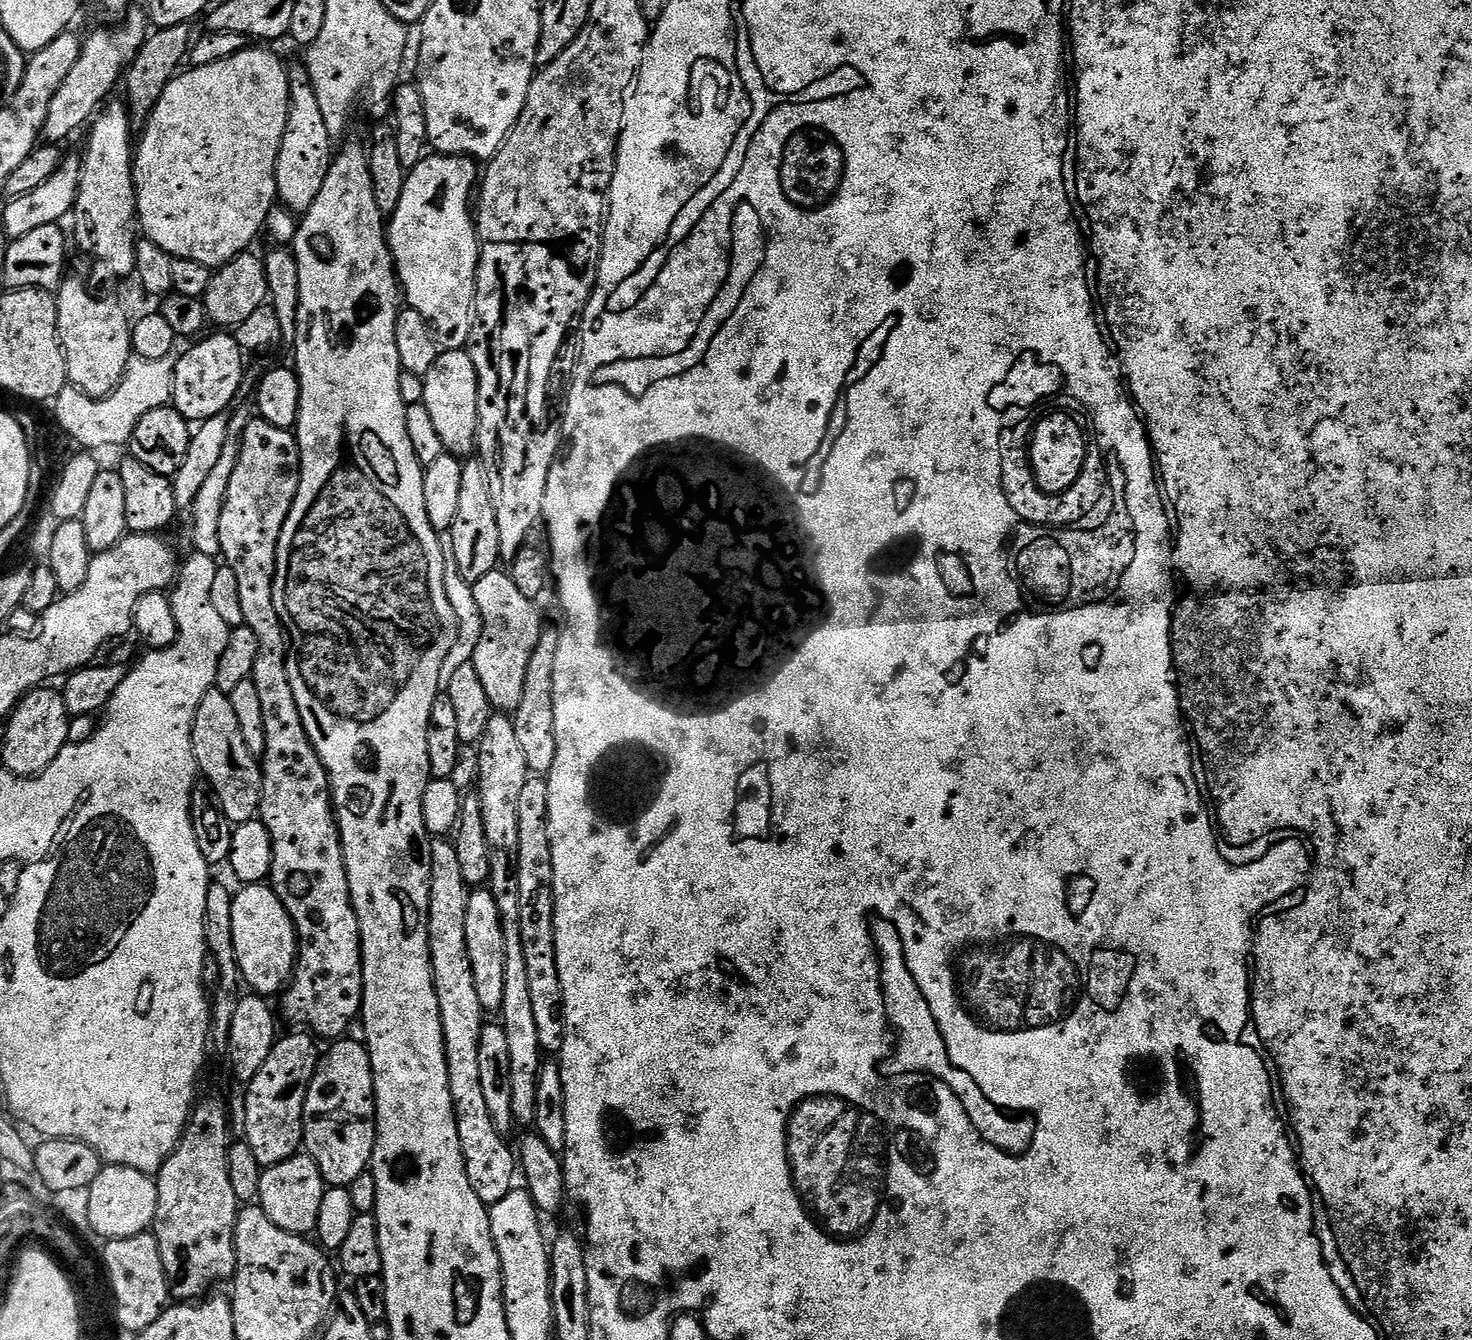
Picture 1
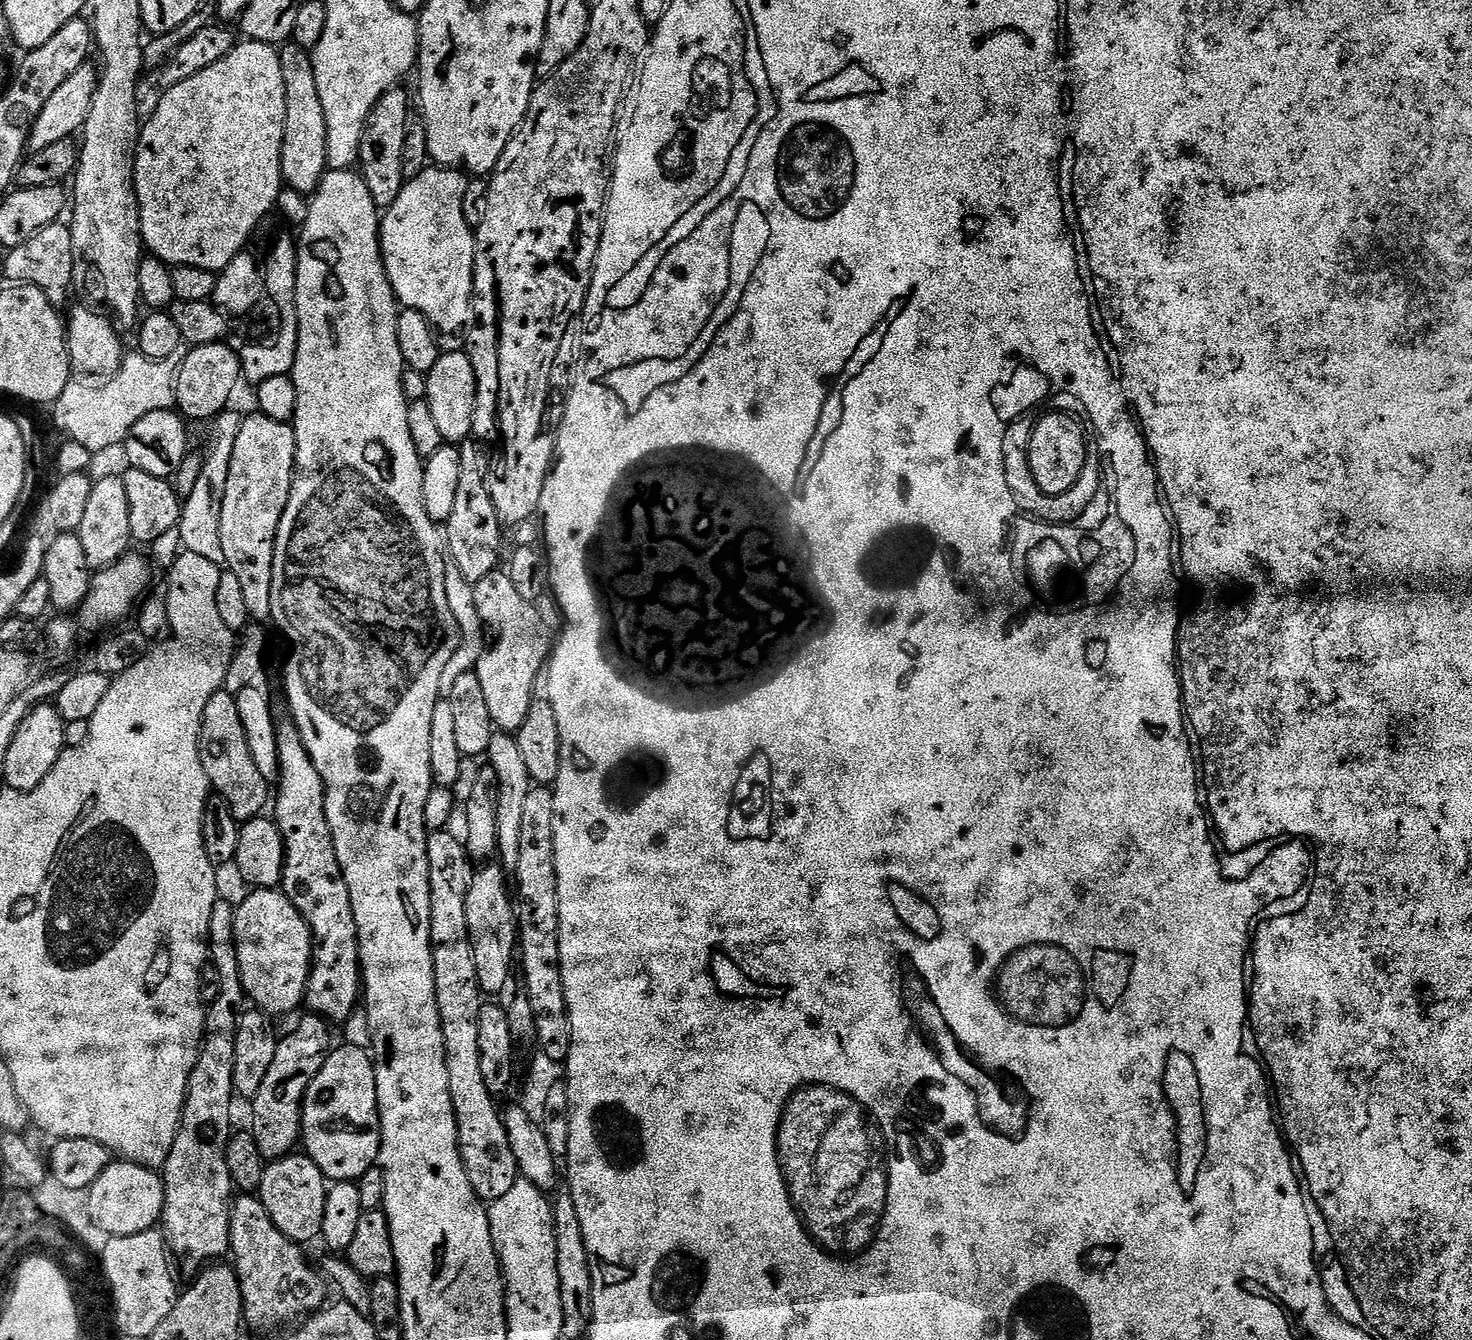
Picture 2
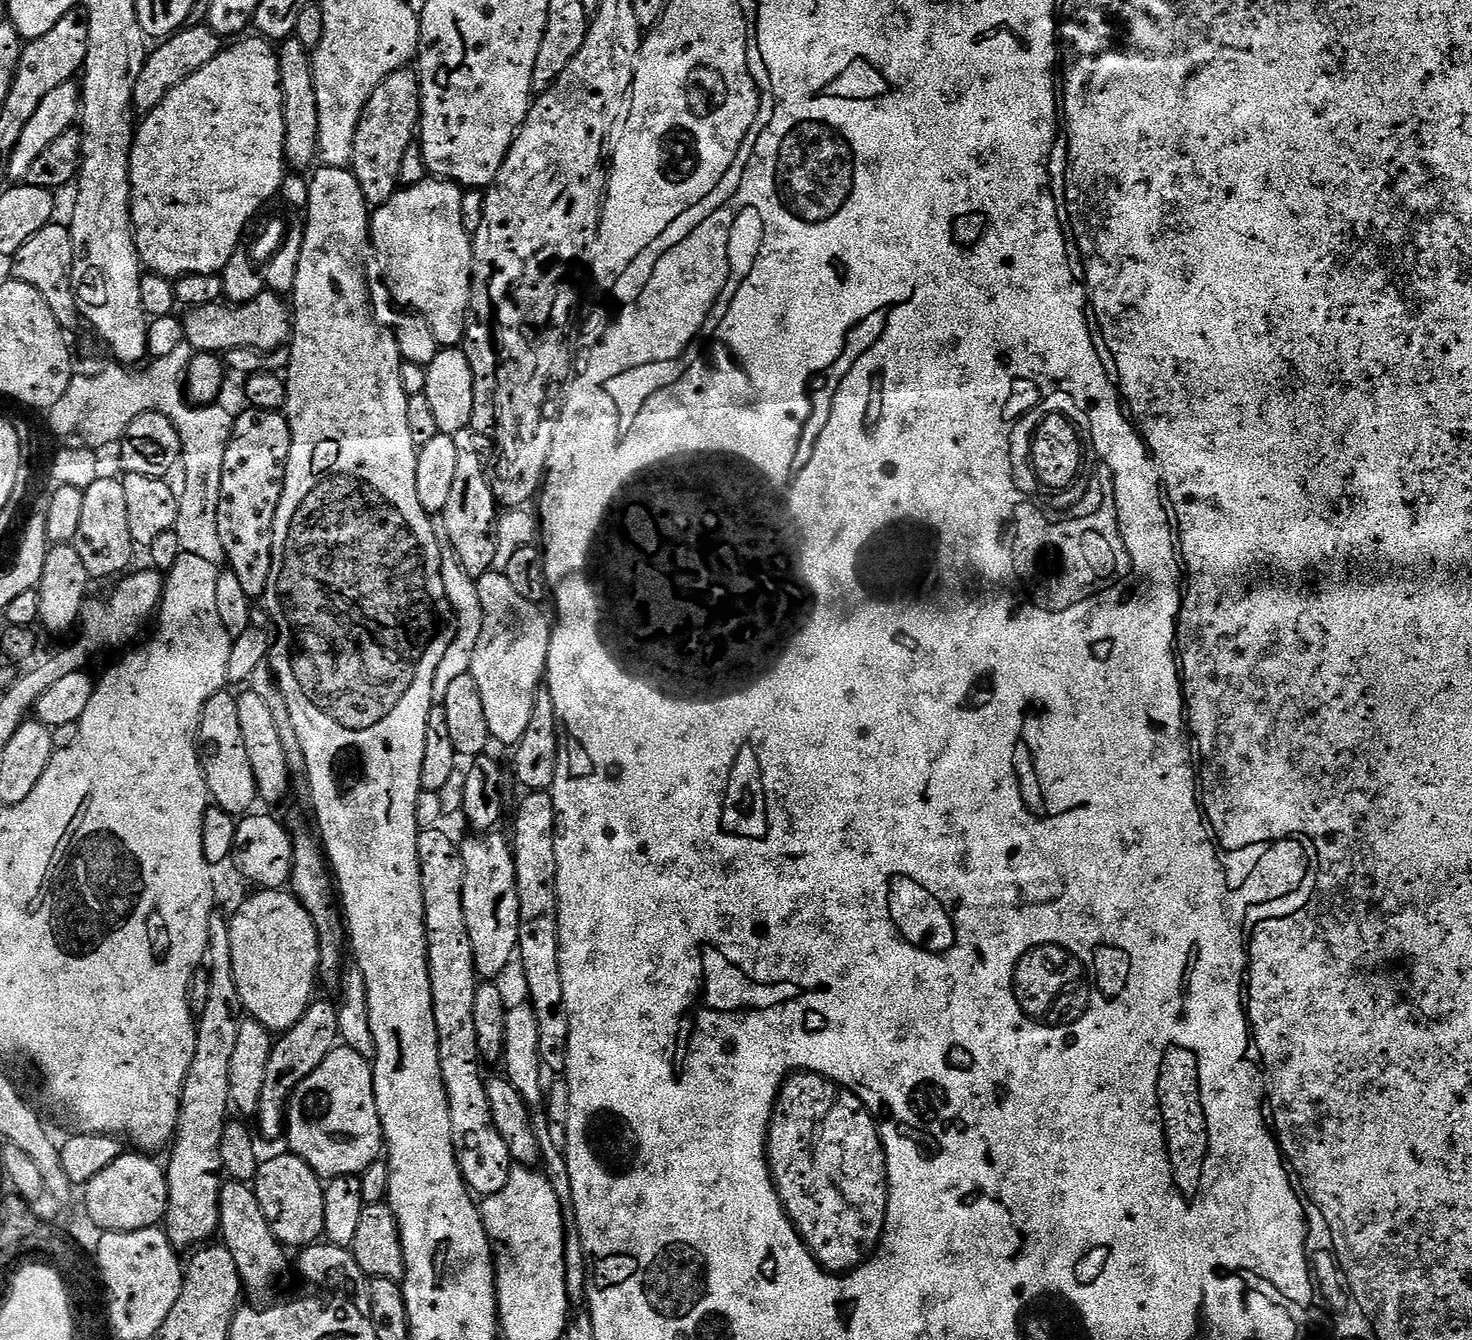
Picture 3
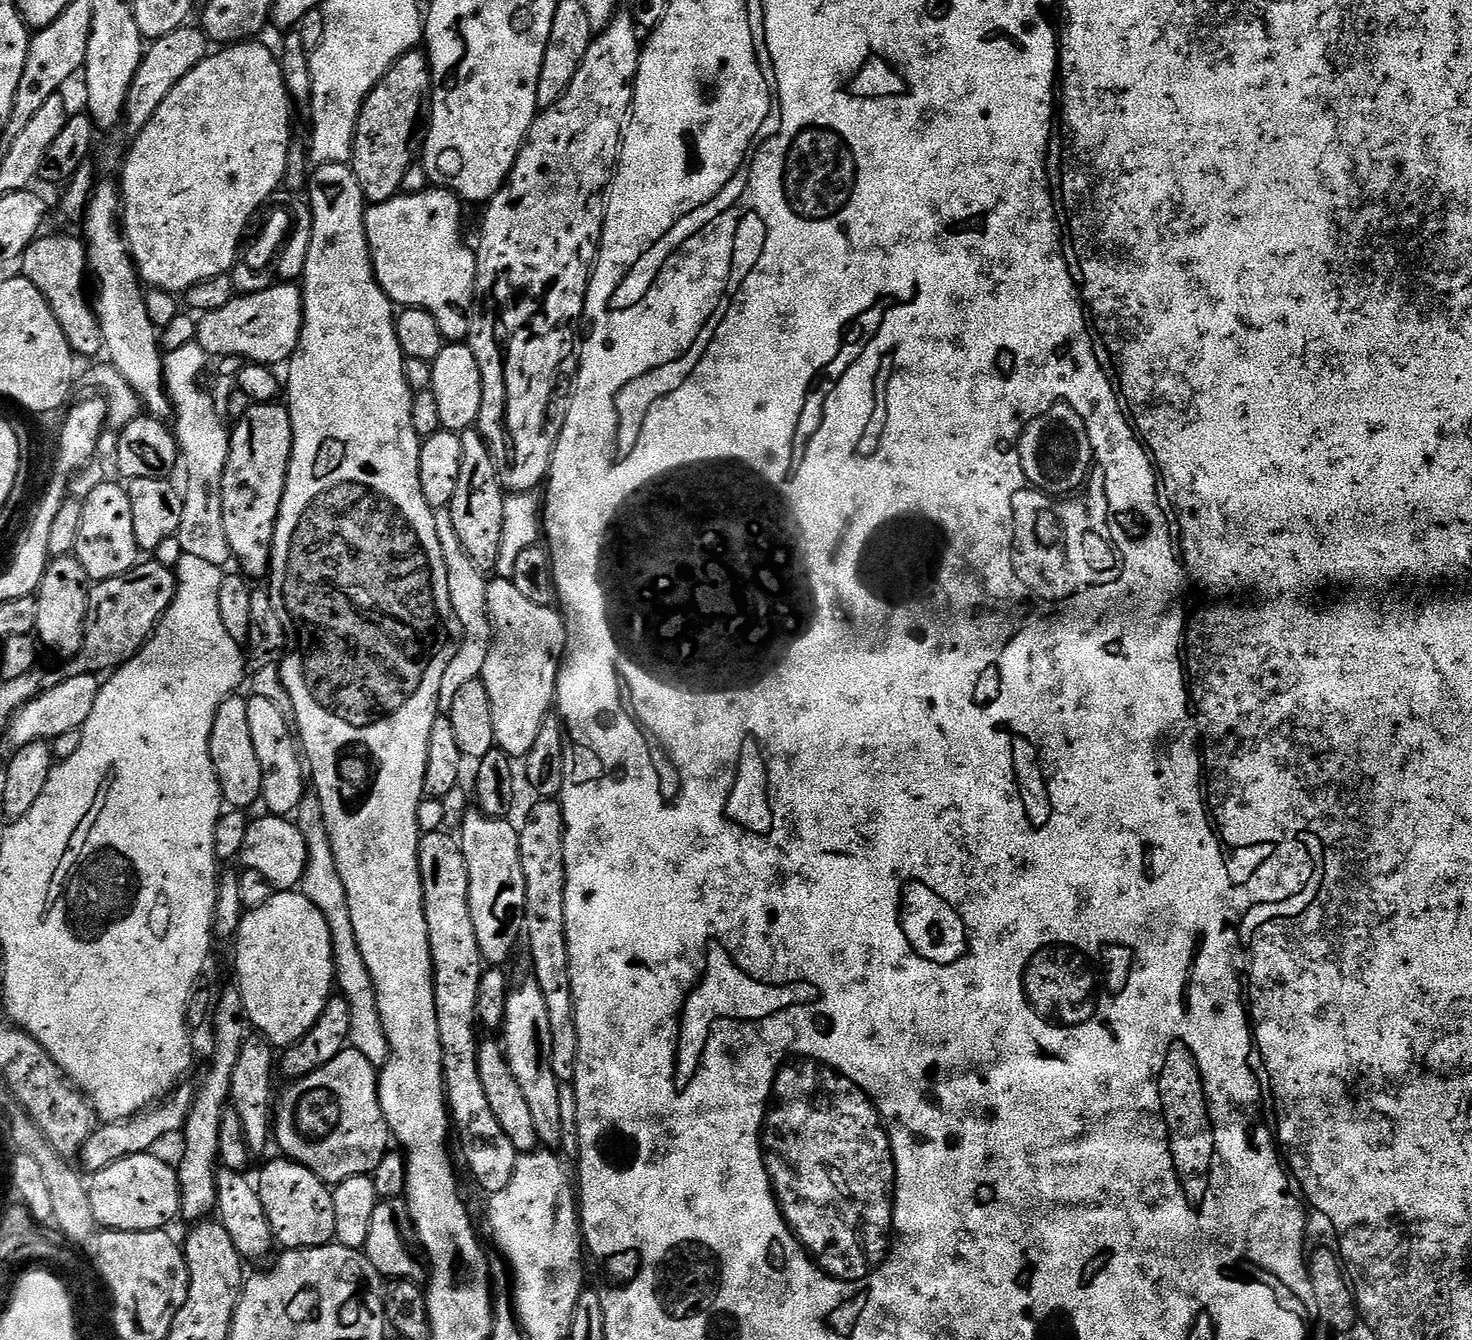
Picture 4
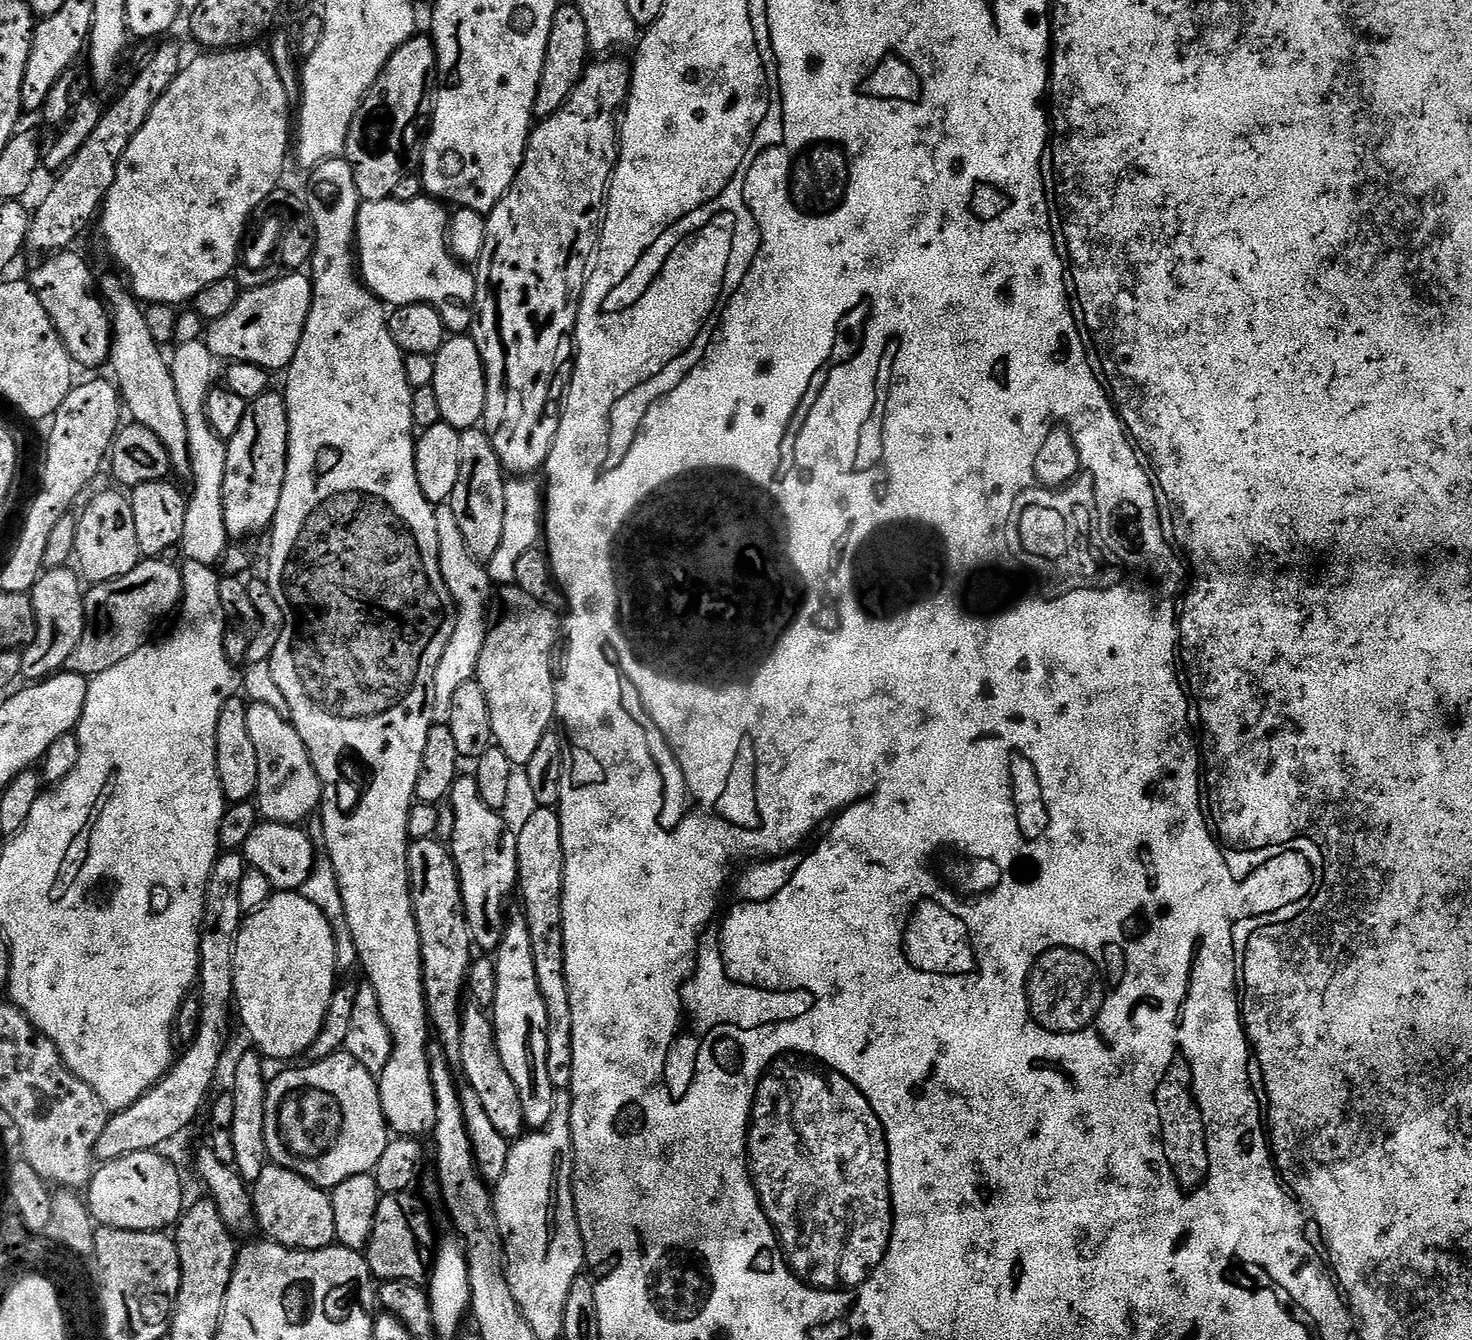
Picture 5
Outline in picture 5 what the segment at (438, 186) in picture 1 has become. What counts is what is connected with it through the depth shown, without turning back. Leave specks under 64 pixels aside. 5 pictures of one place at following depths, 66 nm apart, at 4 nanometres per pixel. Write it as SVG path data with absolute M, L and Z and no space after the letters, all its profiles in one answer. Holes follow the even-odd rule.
M421 194L410 202L401 200L365 200L356 219L356 251L358 275L364 285L385 305L429 304L442 314L445 329L452 334L464 334L474 323L476 307L476 277L452 255L448 247L450 212L441 201Z

